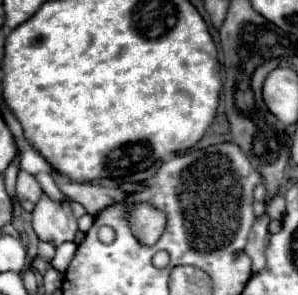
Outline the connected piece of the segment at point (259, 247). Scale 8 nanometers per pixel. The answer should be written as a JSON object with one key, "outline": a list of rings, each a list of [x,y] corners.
{"outline":[[[265,211],[261,217],[257,217],[257,221],[249,233],[247,253],[253,259],[253,275],[265,267],[265,249],[267,249],[267,241],[269,241],[269,231],[267,231],[269,221],[271,221],[271,217]]]}

